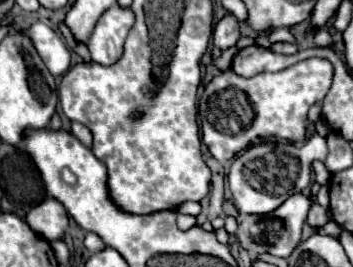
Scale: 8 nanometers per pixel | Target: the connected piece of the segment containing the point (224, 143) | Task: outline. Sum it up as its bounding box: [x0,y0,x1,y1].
[199,58,333,162]

